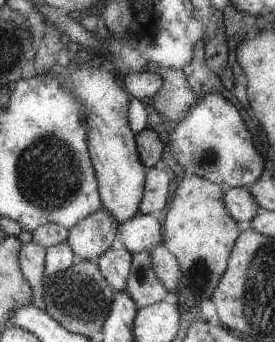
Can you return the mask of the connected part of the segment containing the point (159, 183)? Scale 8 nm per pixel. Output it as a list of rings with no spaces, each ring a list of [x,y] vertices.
[[[153,167],[146,178],[144,199],[141,201],[140,212],[145,215],[157,215],[169,204],[171,196],[171,176],[161,168]]]

